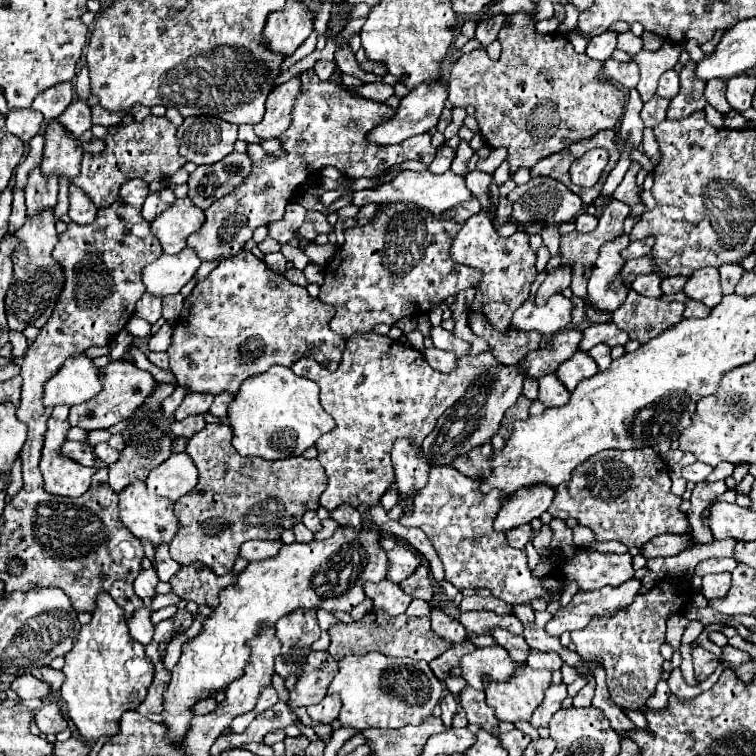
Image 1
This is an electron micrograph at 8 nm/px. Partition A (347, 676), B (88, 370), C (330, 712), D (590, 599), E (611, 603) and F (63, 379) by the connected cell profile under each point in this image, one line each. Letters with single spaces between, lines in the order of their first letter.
A
B F
C
D E

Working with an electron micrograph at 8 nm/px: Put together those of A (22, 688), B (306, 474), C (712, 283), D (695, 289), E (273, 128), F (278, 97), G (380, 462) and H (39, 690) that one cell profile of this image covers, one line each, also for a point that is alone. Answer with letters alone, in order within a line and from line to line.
A H
B
C D
E F
G

